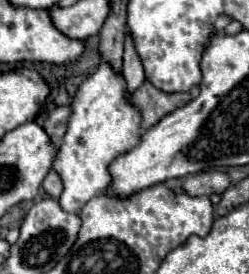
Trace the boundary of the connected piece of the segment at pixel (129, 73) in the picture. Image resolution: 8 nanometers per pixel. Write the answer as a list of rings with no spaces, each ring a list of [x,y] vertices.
[[[131,37],[125,41],[125,53],[123,53],[123,77],[127,83],[127,95],[135,93],[135,89],[139,89],[139,85],[143,85],[145,81],[145,73],[141,67],[141,61],[133,49],[133,41]]]

